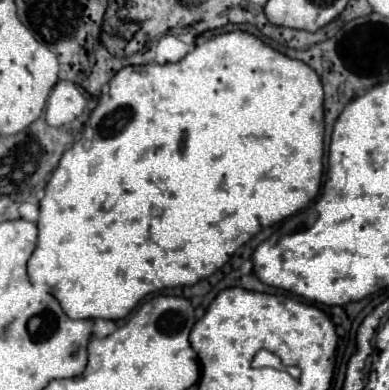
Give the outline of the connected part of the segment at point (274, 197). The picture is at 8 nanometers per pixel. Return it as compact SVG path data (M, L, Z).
M232 31L212 37L206 43L196 45L178 63L124 67L108 83L108 91L102 93L96 109L84 125L80 139L62 155L56 171L52 173L52 179L46 185L46 195L40 201L38 243L32 257L28 259L28 277L32 283L46 283L70 319L124 319L146 295L166 287L194 285L200 279L210 277L260 229L306 209L321 190L324 173L322 137L322 83L318 81L314 69L302 65L302 61L294 61L274 51L250 33Z

